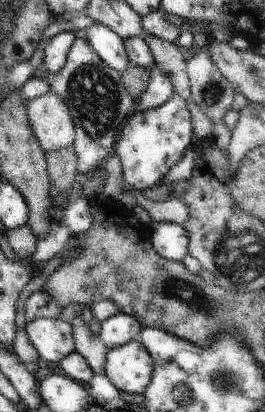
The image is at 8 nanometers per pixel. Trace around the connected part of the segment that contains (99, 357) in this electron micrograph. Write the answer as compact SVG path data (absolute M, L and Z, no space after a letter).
M78 315L70 324L73 332L75 351L79 352L86 360L92 371L96 374L105 374L104 363L109 353L108 347L92 334L90 327Z

